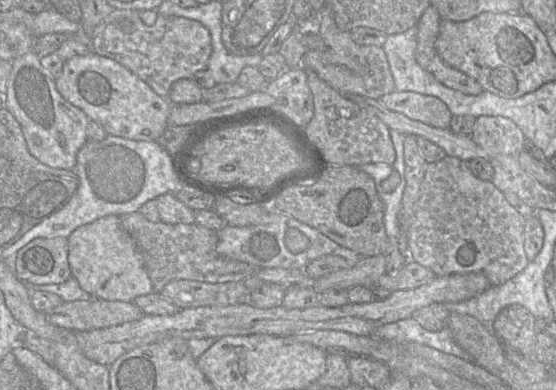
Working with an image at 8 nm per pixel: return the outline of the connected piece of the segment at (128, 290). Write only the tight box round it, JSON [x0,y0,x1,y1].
[67,215,153,302]

